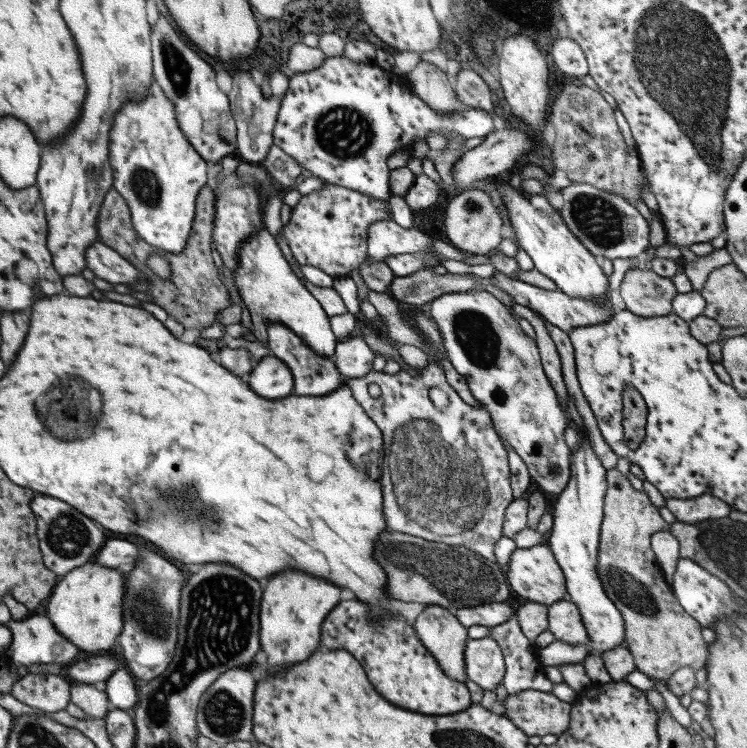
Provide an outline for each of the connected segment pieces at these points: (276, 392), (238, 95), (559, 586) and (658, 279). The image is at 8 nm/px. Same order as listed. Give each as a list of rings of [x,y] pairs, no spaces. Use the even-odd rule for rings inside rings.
[[[277,356],[261,358],[245,380],[251,386],[251,390],[255,390],[255,394],[269,400],[291,396],[291,390],[295,388],[291,370]]]
[[[233,68],[231,72],[231,90],[227,92],[229,98],[229,108],[237,126],[237,158],[241,162],[249,162],[249,164],[259,164],[265,160],[267,150],[273,144],[273,128],[277,122],[277,114],[279,114],[279,106],[281,100],[279,98],[263,98],[259,92],[259,84],[253,80],[251,74],[241,72],[241,68]]]
[[[541,544],[525,548],[525,550],[517,548],[511,554],[507,584],[509,584],[511,592],[515,592],[517,596],[523,596],[529,602],[537,602],[537,604],[543,604],[543,606],[565,600],[565,596],[567,596],[567,586],[565,586],[565,576],[563,576],[561,566],[557,564],[555,554],[551,552],[551,548],[541,546]]]
[[[631,268],[621,278],[619,296],[625,310],[641,318],[651,318],[673,312],[673,298],[677,296],[677,290],[671,278],[663,278],[651,270]]]

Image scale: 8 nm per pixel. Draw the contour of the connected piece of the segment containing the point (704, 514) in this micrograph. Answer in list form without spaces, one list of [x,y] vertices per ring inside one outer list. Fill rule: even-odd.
[[[709,492],[695,496],[691,500],[667,498],[665,508],[677,518],[677,522],[685,522],[685,524],[691,524],[691,526],[697,524],[697,522],[705,522],[705,520],[727,518],[727,514],[731,510],[723,500],[715,498]]]

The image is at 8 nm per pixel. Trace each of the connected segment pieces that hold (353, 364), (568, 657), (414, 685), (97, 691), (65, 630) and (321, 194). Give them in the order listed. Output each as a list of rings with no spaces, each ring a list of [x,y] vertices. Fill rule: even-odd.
[[[347,338],[339,340],[335,346],[335,354],[331,356],[337,370],[343,378],[363,378],[365,374],[373,372],[373,358],[375,352],[361,340],[361,338]]]
[[[553,640],[549,646],[539,648],[539,662],[545,668],[557,668],[565,664],[583,664],[583,660],[591,654],[589,646],[583,644],[567,644],[561,640]]]
[[[355,600],[337,604],[321,624],[319,650],[345,650],[349,652],[365,670],[367,680],[375,690],[381,692],[387,702],[419,712],[425,716],[451,716],[471,708],[471,696],[465,684],[455,682],[443,674],[437,662],[421,646],[415,628],[409,626],[403,616],[391,614],[381,626],[373,628],[367,620],[367,610]],[[415,708],[415,710],[413,710]]]
[[[71,684],[71,702],[79,706],[89,718],[103,720],[107,716],[107,694],[97,684]]]
[[[91,560],[89,564],[79,566],[59,578],[47,600],[47,614],[53,622],[53,628],[77,650],[81,650],[81,654],[93,656],[109,652],[123,628],[125,592],[127,592],[125,572]]]
[[[325,184],[321,190],[299,198],[299,202],[291,208],[289,222],[283,226],[283,236],[289,242],[293,260],[299,266],[309,264],[333,278],[349,276],[349,272],[359,268],[359,264],[363,264],[367,258],[369,226],[373,222],[393,220],[389,208],[389,202],[383,198],[365,196],[357,190],[341,188],[335,184]]]

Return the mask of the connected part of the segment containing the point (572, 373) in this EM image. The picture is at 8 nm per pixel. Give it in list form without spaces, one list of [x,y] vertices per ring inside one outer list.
[[[529,308],[537,318],[541,318],[543,322],[543,328],[547,332],[547,336],[551,338],[553,346],[555,346],[555,352],[559,356],[559,370],[561,370],[561,378],[563,378],[563,384],[567,388],[567,394],[573,396],[575,400],[575,408],[579,412],[579,416],[583,418],[583,426],[585,426],[585,434],[589,436],[589,444],[591,444],[591,450],[595,454],[595,458],[601,462],[601,466],[605,470],[615,470],[615,464],[617,464],[617,458],[613,452],[611,452],[611,446],[605,442],[605,438],[597,432],[597,424],[595,424],[595,418],[589,410],[589,404],[581,392],[581,386],[579,386],[579,380],[577,380],[577,368],[575,368],[575,348],[569,340],[569,334],[563,332],[561,328],[553,326],[551,322],[547,322],[537,310]]]

